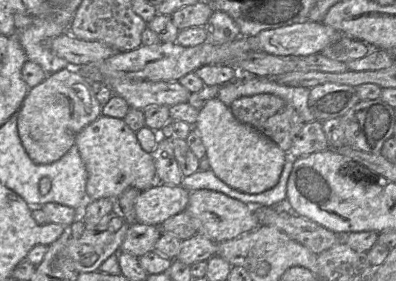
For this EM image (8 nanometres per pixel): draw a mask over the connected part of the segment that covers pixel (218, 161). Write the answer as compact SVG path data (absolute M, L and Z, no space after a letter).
M218 97L200 109L194 128L205 145L210 169L230 187L243 193L257 194L272 189L278 183L287 153L253 127L238 121L230 107Z

